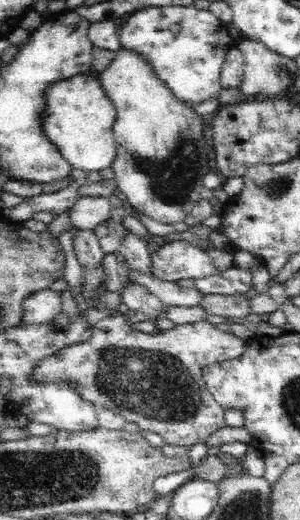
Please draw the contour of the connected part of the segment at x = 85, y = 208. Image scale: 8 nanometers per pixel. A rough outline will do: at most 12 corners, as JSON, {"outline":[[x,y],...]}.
{"outline":[[80,197],[68,213],[76,229],[111,219],[109,197]]}

